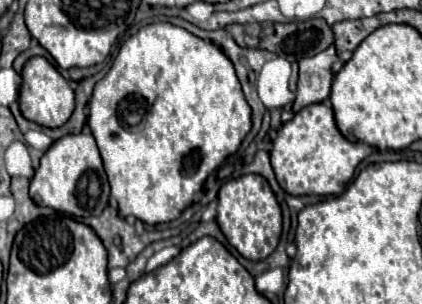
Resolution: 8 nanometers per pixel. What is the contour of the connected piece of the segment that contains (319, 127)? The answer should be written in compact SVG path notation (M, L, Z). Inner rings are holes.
M311 104L297 112L287 124L281 126L271 148L271 166L275 170L279 186L293 196L317 194L339 196L355 174L355 168L373 150L363 142L347 142L333 118L333 110L327 104Z

